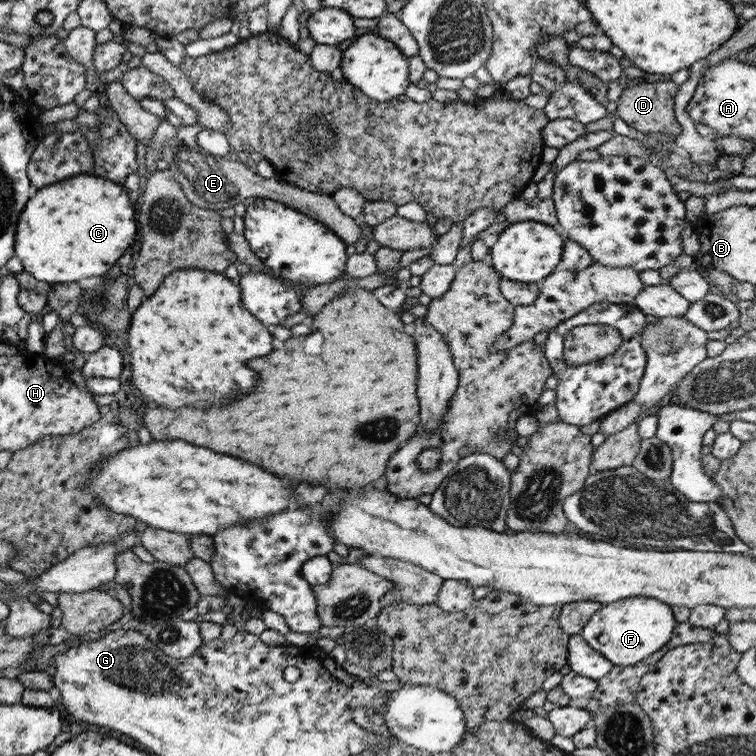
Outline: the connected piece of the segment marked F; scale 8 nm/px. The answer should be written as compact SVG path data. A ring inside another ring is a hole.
M630 596L602 605L585 623L580 635L611 664L629 666L667 644L676 623L667 604L653 597Z

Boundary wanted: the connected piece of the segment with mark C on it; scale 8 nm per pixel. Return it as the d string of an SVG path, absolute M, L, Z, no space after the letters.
M79 173L33 190L31 194L19 214L13 244L22 270L37 280L54 285L105 275L133 244L133 206L121 185L93 174Z

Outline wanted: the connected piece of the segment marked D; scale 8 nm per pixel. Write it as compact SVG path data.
M635 80L627 83L627 87L621 92L620 99L616 101L615 115L621 125L628 125L644 134L667 133L677 137L682 129L674 118L674 97L679 86L671 80L667 82L643 82Z

